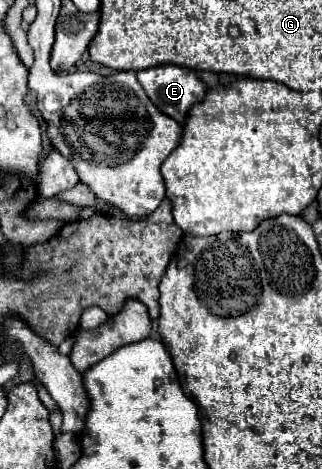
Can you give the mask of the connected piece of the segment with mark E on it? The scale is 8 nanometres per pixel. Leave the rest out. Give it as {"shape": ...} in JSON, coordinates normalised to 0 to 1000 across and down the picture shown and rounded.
{"shape":[[[481,141],[425,154],[425,171],[469,217],[519,247],[568,264],[581,235],[630,213],[643,183],[599,149],[556,141]]]}

